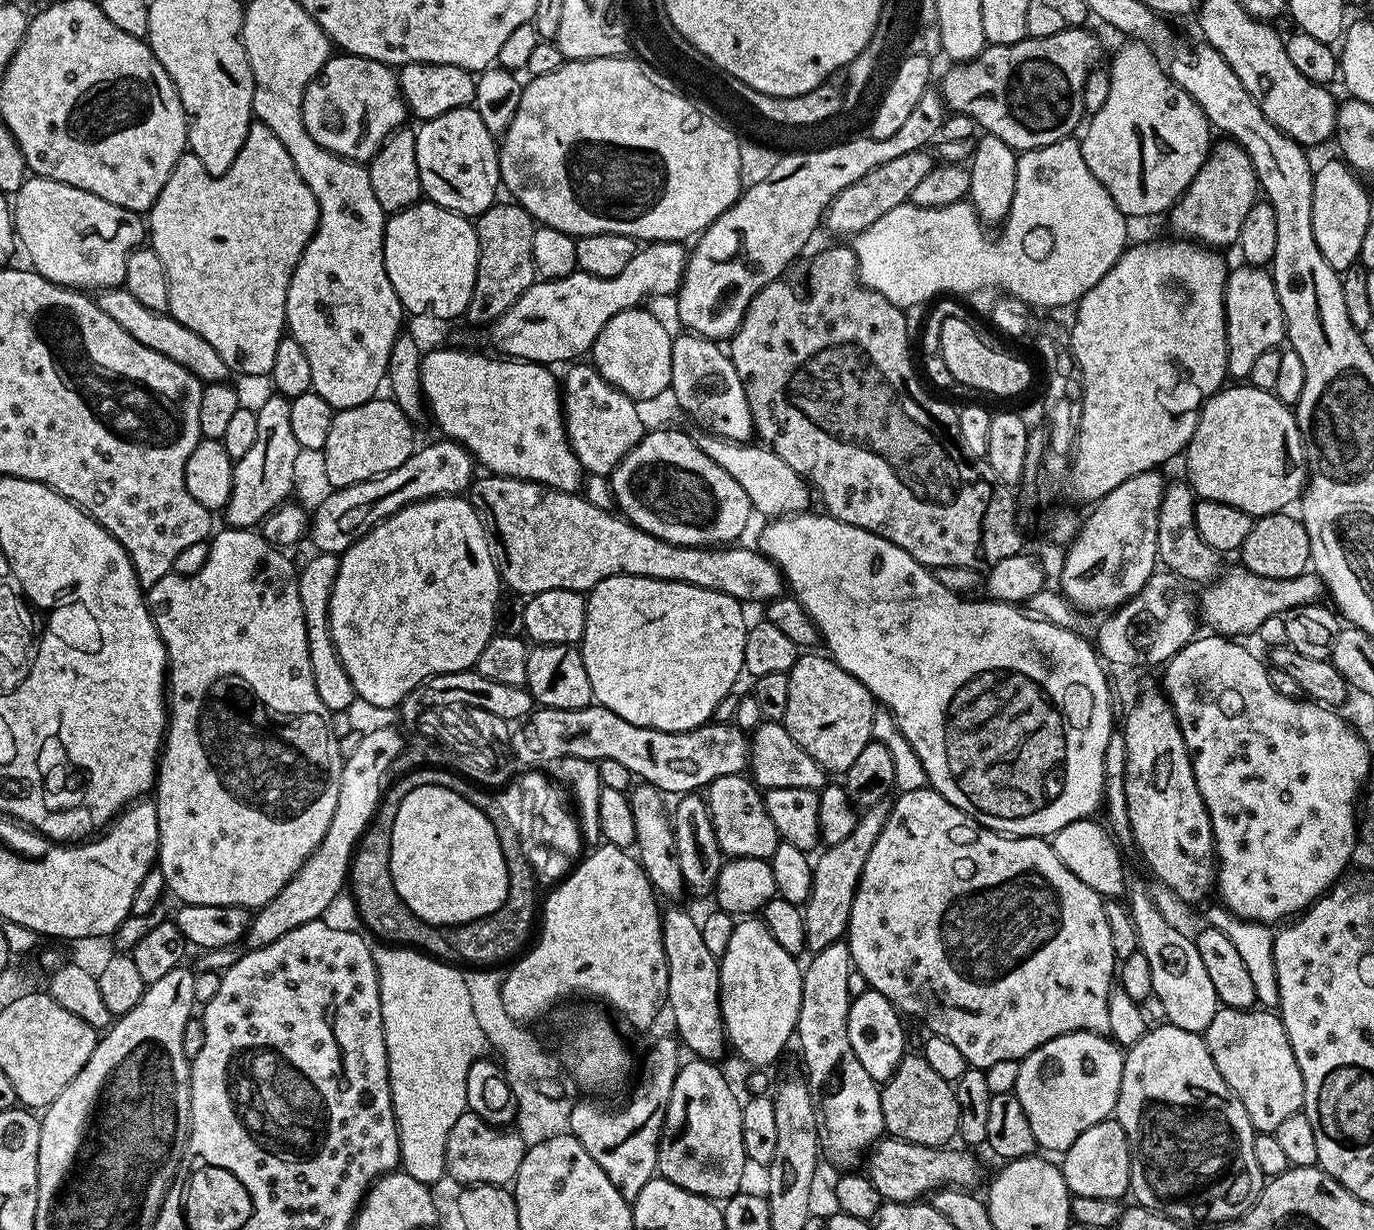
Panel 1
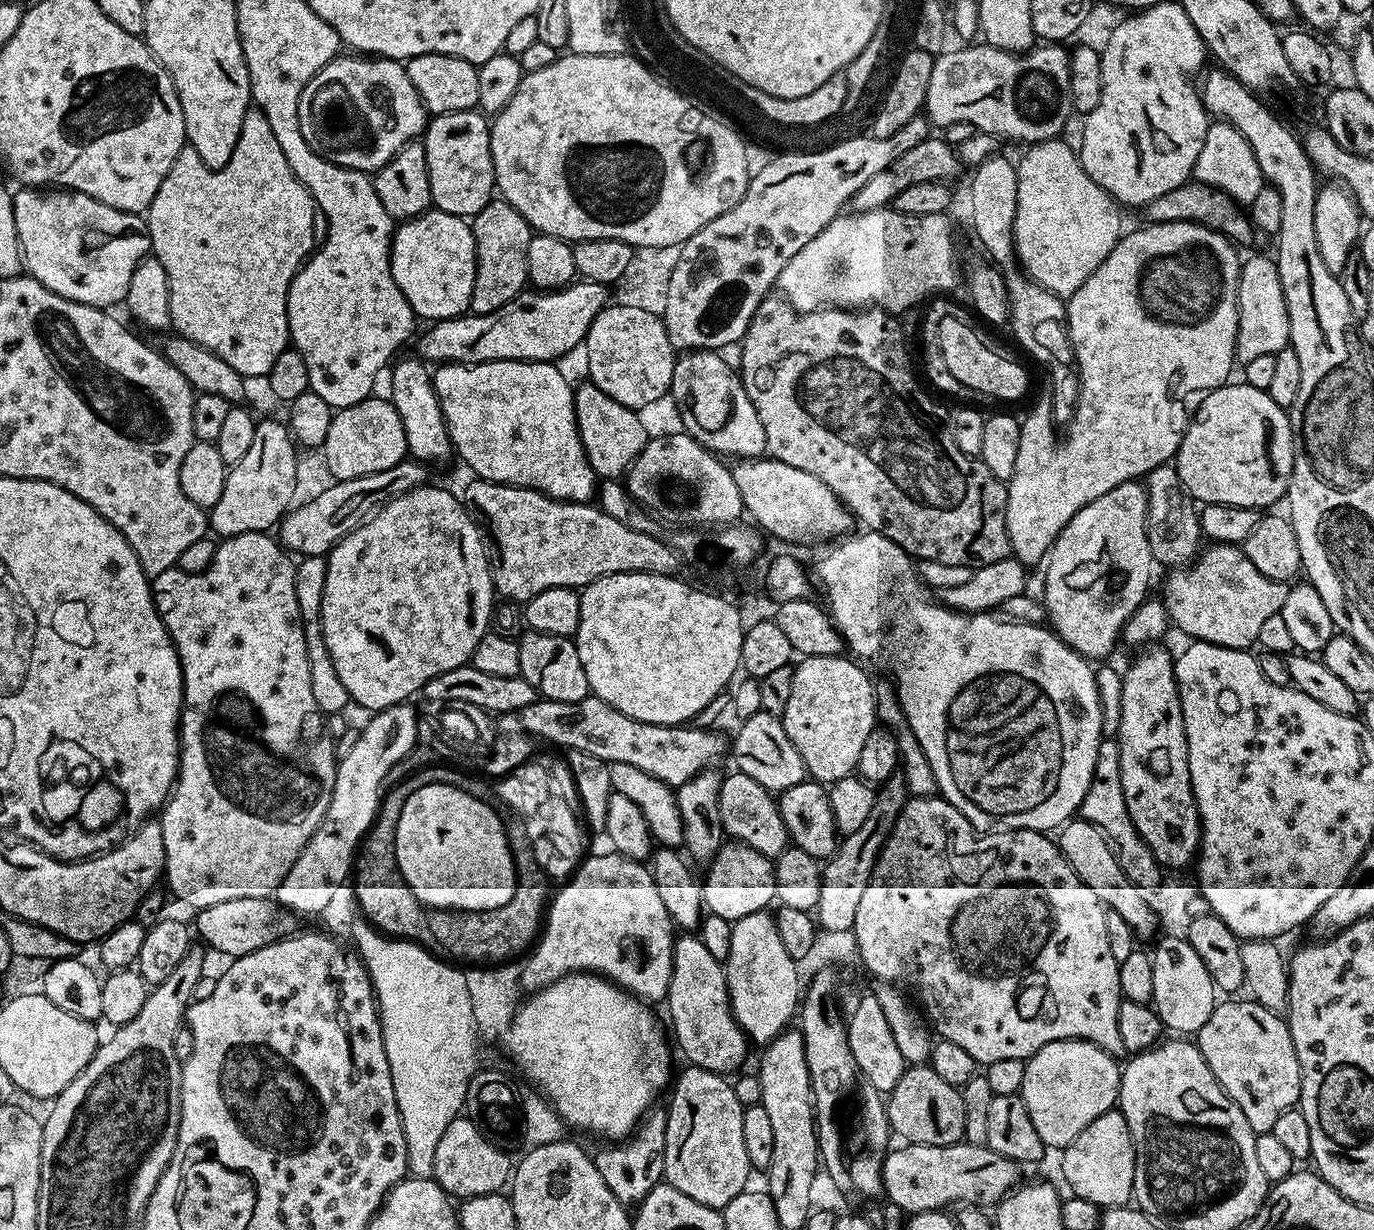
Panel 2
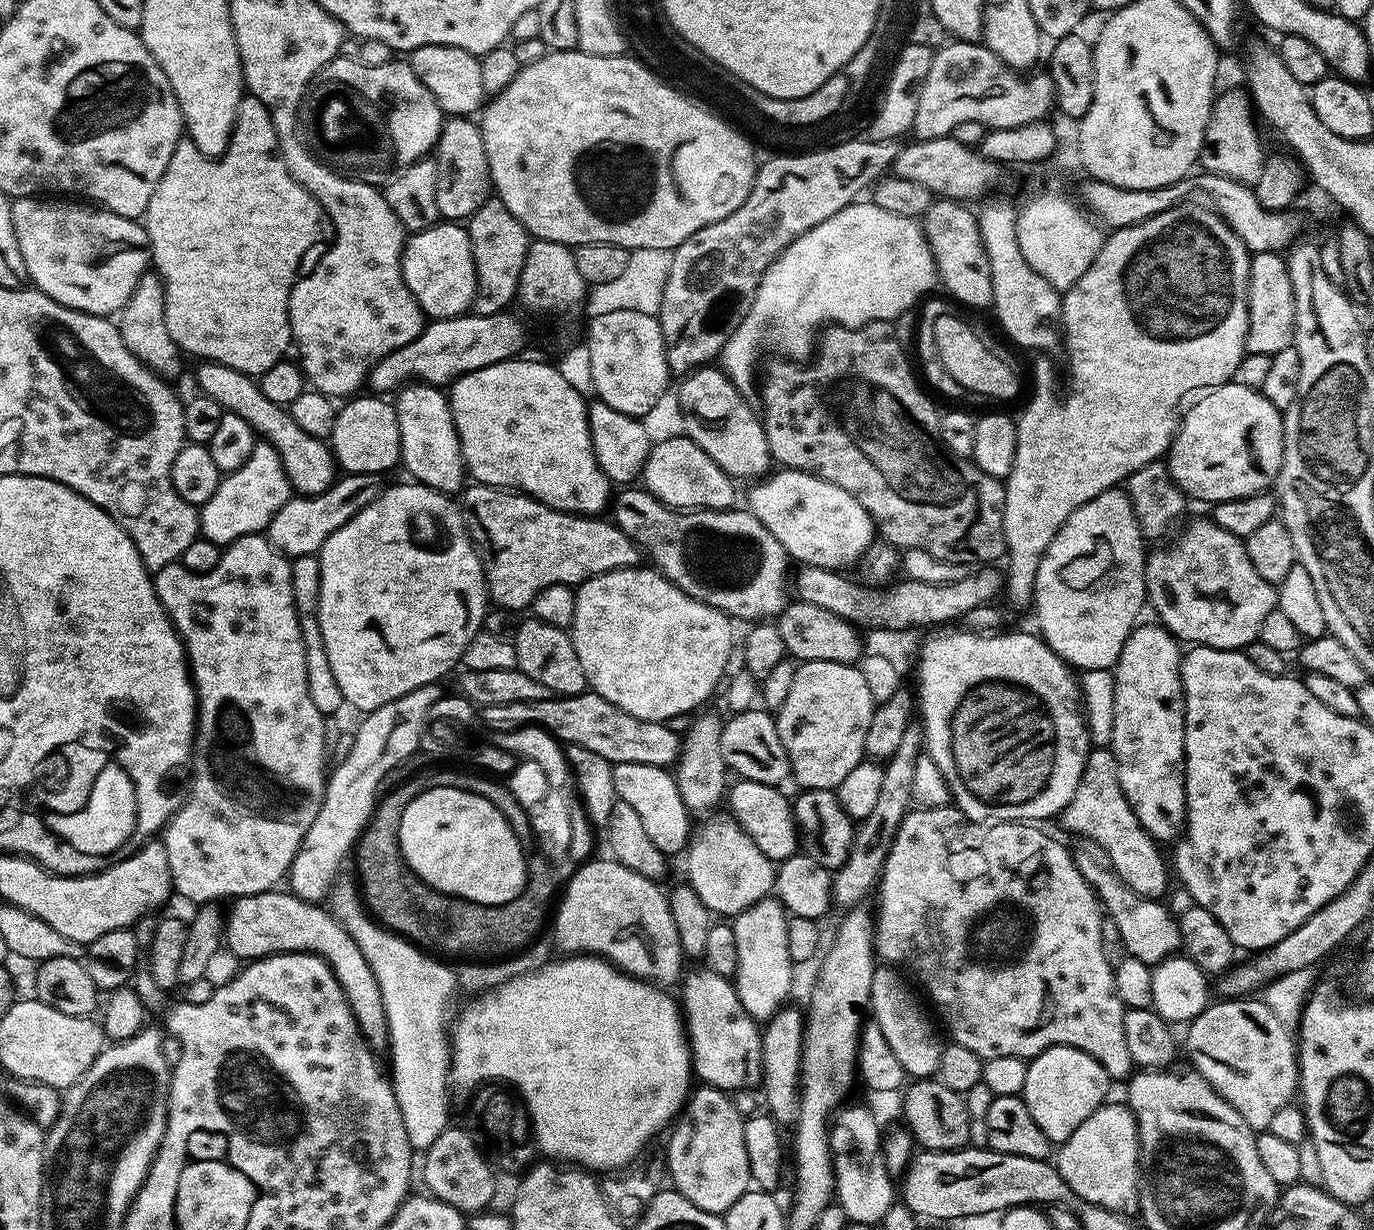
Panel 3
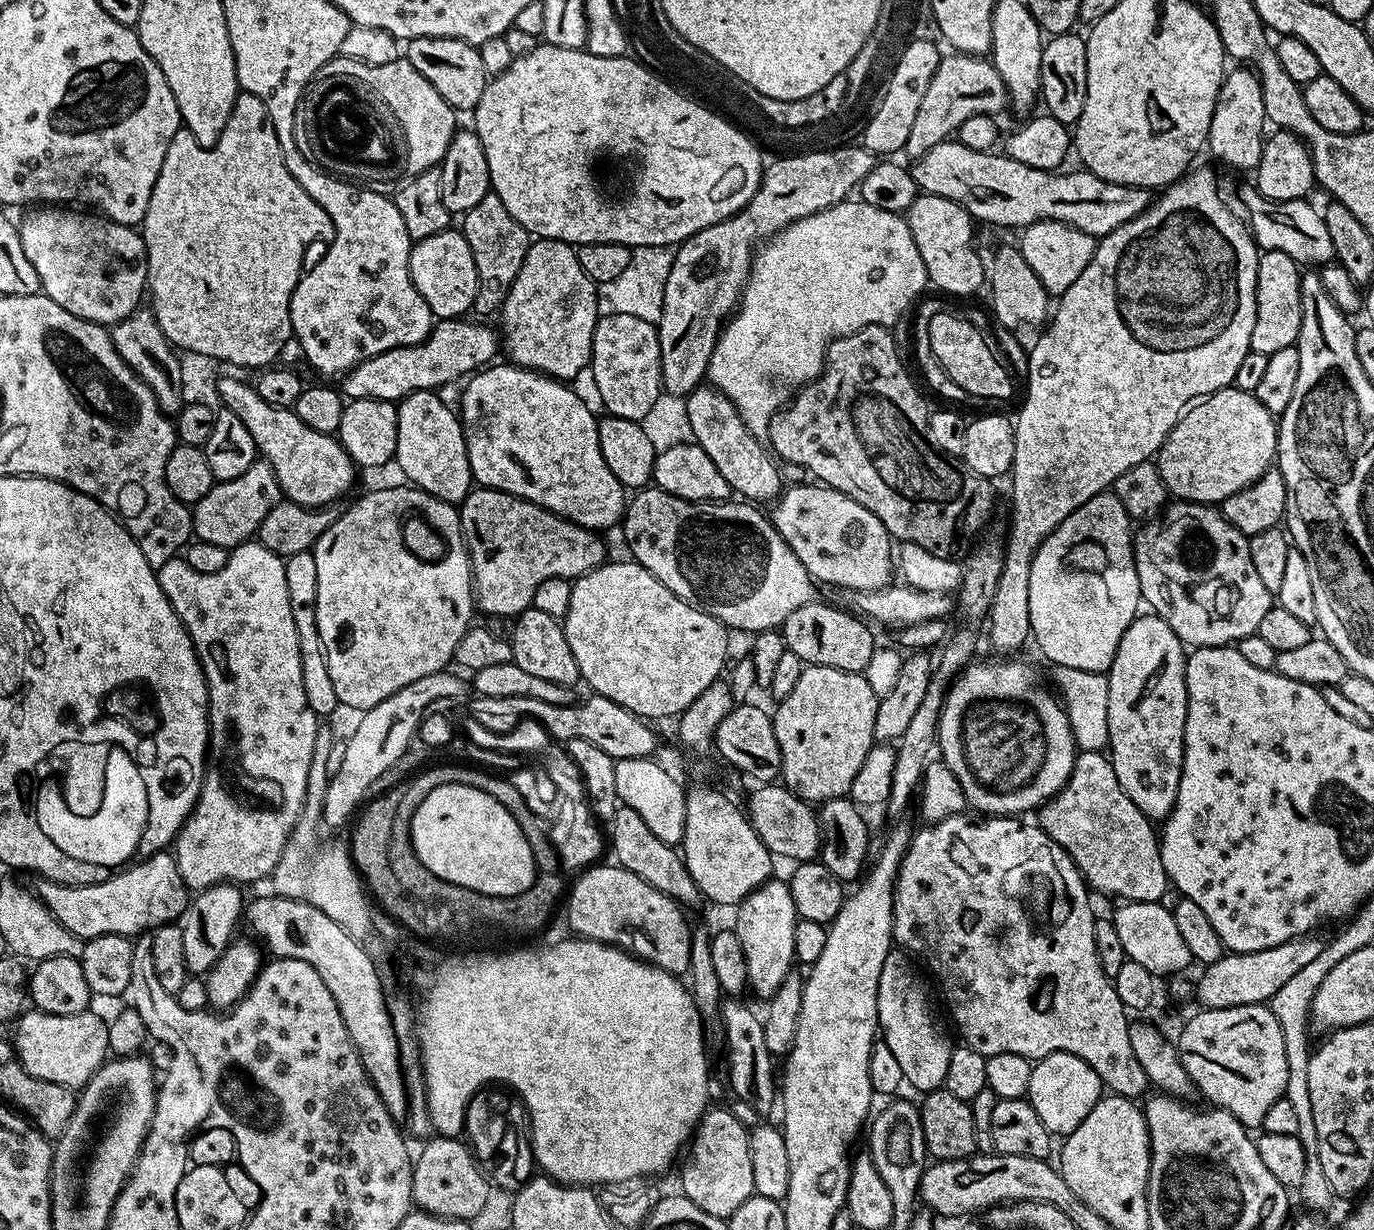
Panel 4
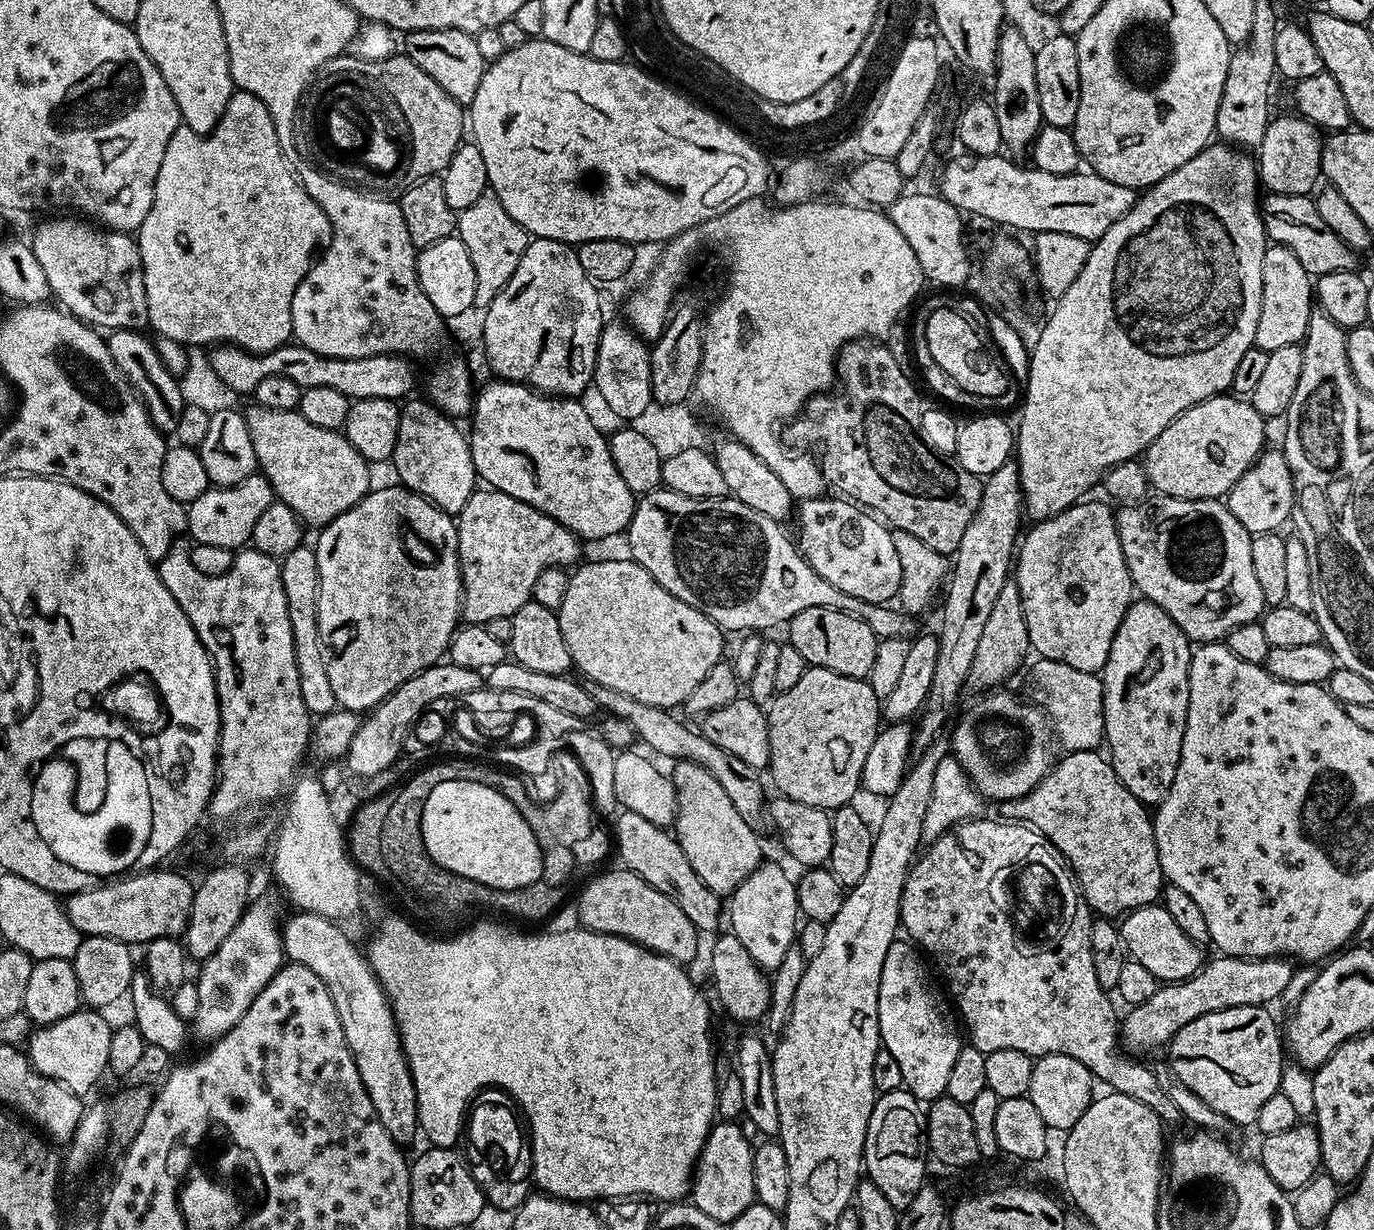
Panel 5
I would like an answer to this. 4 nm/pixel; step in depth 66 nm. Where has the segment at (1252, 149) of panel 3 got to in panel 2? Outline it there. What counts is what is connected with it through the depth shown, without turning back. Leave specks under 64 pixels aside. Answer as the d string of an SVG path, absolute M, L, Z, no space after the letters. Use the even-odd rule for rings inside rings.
M1219 118L1209 123L1206 138L1202 138L1202 150L1198 150L1198 162L1194 162L1191 179L1195 183L1222 190L1241 206L1250 206L1266 186L1264 175L1258 166L1258 158L1254 158L1250 142L1246 142L1246 138L1234 125Z

